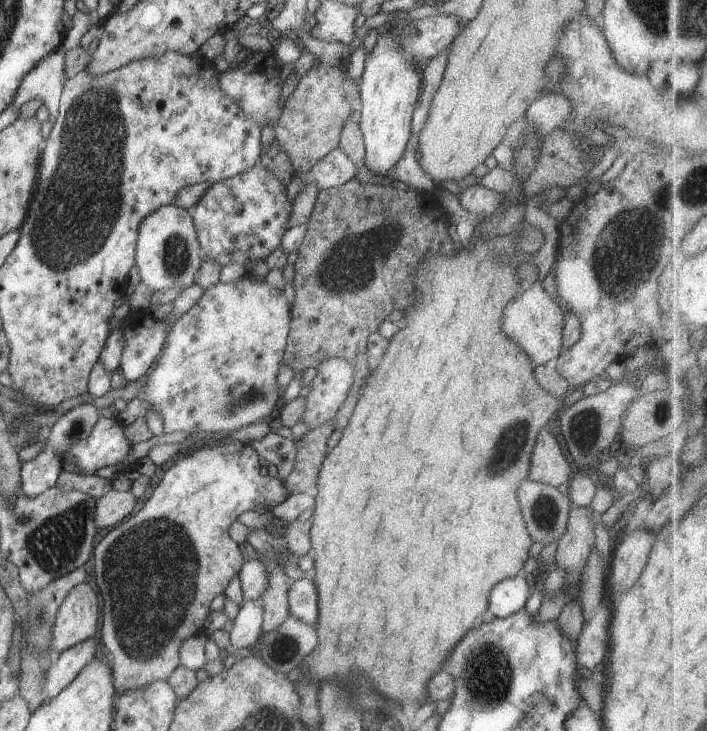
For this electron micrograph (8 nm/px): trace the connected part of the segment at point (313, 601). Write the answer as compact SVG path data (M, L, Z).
M306 578L295 581L288 591L291 616L304 620L306 624L318 622L318 592L316 584Z

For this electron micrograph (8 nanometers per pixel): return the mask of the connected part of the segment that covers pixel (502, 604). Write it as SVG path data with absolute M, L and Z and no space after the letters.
M525 574L501 580L490 589L487 610L495 617L507 617L525 608L531 593Z

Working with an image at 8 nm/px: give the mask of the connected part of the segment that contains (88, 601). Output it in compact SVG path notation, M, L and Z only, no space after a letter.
M86 583L76 585L67 595L51 630L51 648L60 654L67 648L92 639L98 630L98 596Z

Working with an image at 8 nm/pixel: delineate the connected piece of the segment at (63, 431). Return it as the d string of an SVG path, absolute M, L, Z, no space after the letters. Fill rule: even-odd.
M90 394L86 402L82 402L74 406L72 409L64 413L57 421L50 427L50 434L45 439L44 449L32 460L23 462L21 466L21 490L26 496L38 496L47 488L61 482L59 474L63 471L63 461L68 452L69 447L75 445L77 442L84 440L90 436L95 422L101 417L100 408L92 404L96 396Z

